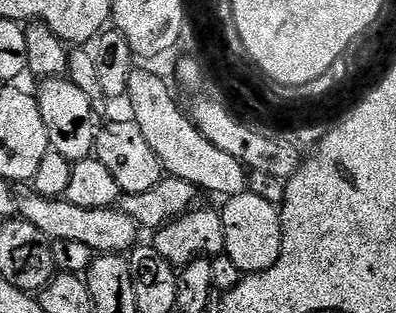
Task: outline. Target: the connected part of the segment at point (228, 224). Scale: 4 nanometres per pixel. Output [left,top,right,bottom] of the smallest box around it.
[221,191,281,275]

